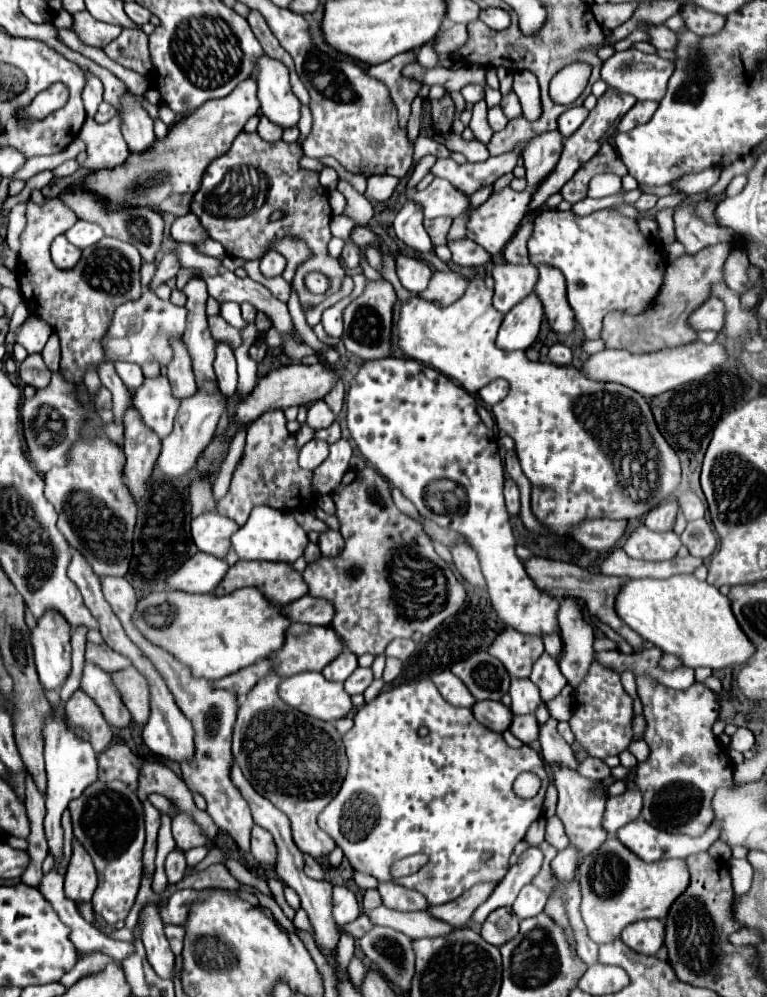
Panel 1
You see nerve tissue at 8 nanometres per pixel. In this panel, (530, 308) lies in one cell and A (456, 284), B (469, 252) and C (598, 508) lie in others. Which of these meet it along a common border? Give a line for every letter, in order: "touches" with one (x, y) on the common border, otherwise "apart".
A: apart
B: apart
C: touches (499, 347)

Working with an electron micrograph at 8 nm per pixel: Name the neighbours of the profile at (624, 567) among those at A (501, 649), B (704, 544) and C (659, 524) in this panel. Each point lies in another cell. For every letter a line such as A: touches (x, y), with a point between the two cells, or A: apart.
A: apart
B: touches (695, 556)
C: apart

